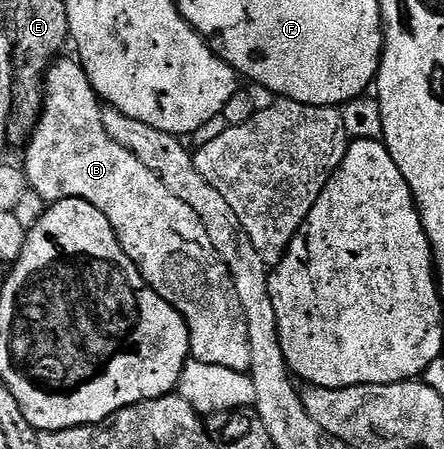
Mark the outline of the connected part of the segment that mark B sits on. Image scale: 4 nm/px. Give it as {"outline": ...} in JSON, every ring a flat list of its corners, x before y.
{"outline":[[66,57,51,62,46,72,46,98,42,104,42,115,25,147,24,169,29,189,39,193,47,204,65,198,83,198,88,204,100,208,100,212,108,216,108,224,112,224,120,248,124,248,147,284,165,302,172,304,172,308,176,308,176,312,180,312,185,320,190,333,190,358,200,364,249,371,252,348,248,342,248,324,244,320,232,276,220,260,216,248,212,248,212,240,208,240,208,232,200,216,196,216,196,212,192,212,184,200,172,196,152,168,144,168,144,164,140,164,140,160,136,160,128,148,116,144,116,140,108,136,102,119,103,103,90,87,82,63,73,57]]}

